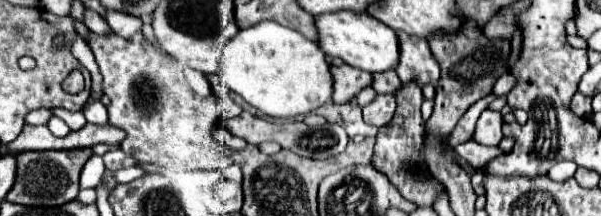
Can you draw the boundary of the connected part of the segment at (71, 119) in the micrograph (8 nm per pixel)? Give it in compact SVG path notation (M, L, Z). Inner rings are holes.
M53 107L51 113L53 113L55 117L59 117L59 119L63 119L73 131L75 131L75 129L81 129L81 127L87 123L87 121L85 121L85 115L83 115L81 111L69 111L69 109L63 109L63 107Z

